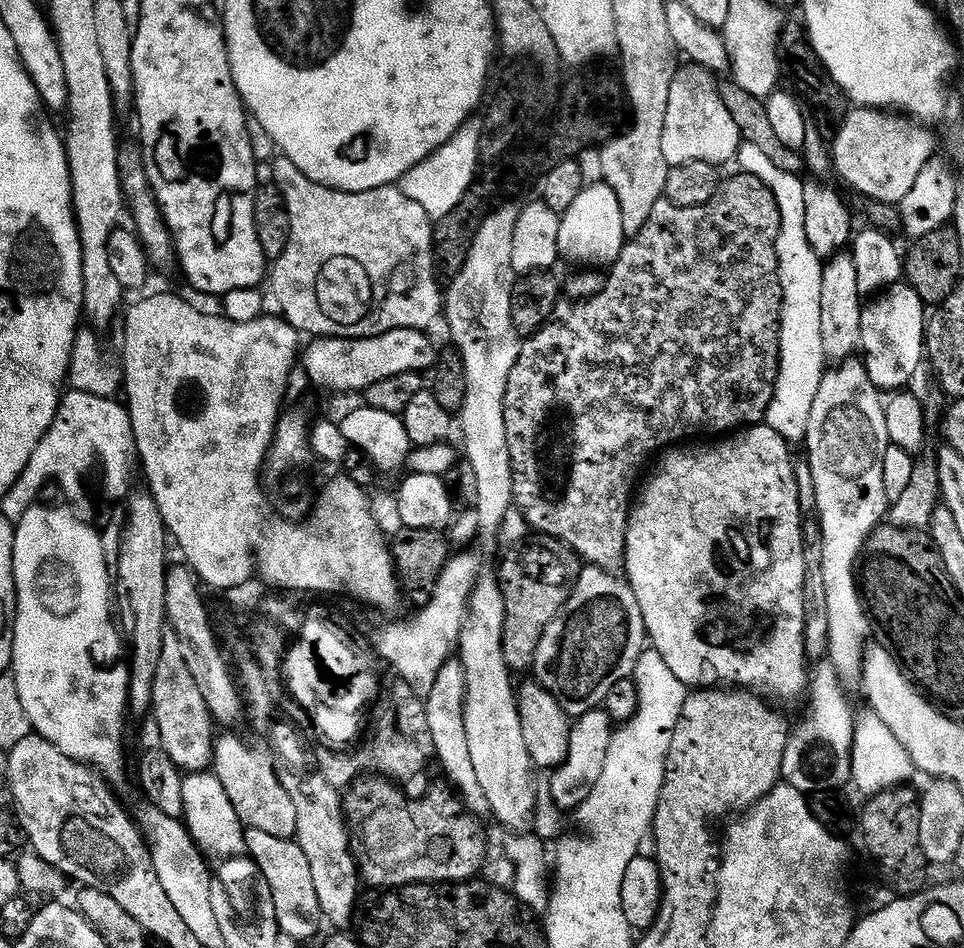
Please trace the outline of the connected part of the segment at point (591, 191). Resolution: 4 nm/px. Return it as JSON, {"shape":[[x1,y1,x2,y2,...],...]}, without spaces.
{"shape":[[603,182,585,183,584,189,574,198,574,202,570,202,570,206,566,206,564,212,559,213,559,217,558,250,563,259,573,260,576,266,600,266,596,264,610,266,616,261,626,237,622,230,622,210,618,210,618,198,614,198,614,190,610,190,608,184]]}

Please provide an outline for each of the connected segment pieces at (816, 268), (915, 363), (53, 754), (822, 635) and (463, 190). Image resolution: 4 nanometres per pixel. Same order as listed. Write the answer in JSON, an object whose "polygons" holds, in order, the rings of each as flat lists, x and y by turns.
{"polygons":[[[741,141,735,154,737,167,758,177,771,193,779,210,779,236,775,254,778,258,779,280,782,286,780,307,780,369,770,406,764,420,789,442,803,441,810,404,818,391,819,380,826,371,822,350,821,329,821,257,811,248,804,232,804,182,797,174,782,170,755,145]],[[907,282,889,284,860,310,859,351,873,385,879,390,900,390,926,356,926,305]],[[30,734,22,738,22,742,14,742,7,754,8,785,16,819,20,821,31,851,47,864,64,864,66,853,62,832,68,822,82,820,88,824,96,814,121,816,126,811,125,805,116,801,115,794,108,789,111,787,95,768,62,754,62,750,46,742,46,738]],[[804,460,797,461,795,470,795,488,798,490,798,508,800,516,800,533,802,534,802,618,804,619,804,655,820,658,828,651,828,615,826,614,826,586,822,583,822,530,817,518,816,499,814,495,810,468]],[[464,123,446,143,434,149,426,159,414,165,402,178,402,190,406,198,418,202,418,206,426,210,429,218,447,217,472,187,473,179,477,175,478,138,480,137,480,124,472,123]]]}

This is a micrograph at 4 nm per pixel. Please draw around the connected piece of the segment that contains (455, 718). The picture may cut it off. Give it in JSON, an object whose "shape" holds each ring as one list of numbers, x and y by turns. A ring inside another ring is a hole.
{"shape":[[449,658,441,666,434,678,434,684,430,692,423,699,424,713,426,714,426,726,430,726,430,738,432,739,432,750,435,759,440,759,444,772,448,775,447,783,458,793,463,806,473,814,484,814,488,812,486,794,482,794,482,786,478,786,478,777,474,774,474,765,470,763,470,749,466,747,466,722,464,721,464,668,459,659]]}

